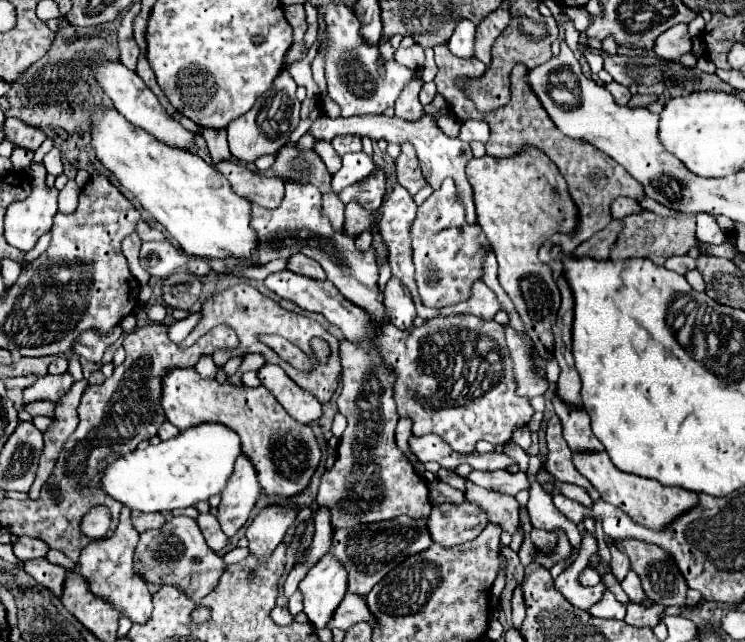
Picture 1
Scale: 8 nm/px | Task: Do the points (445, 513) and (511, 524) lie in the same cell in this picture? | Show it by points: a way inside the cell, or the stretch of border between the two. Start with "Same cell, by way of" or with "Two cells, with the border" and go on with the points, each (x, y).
Two cells, with the border (465, 499), (468, 499), (470, 502), (473, 502), (474, 504), (481, 505), (481, 507), (485, 509), (486, 514), (489, 516), (489, 523)

